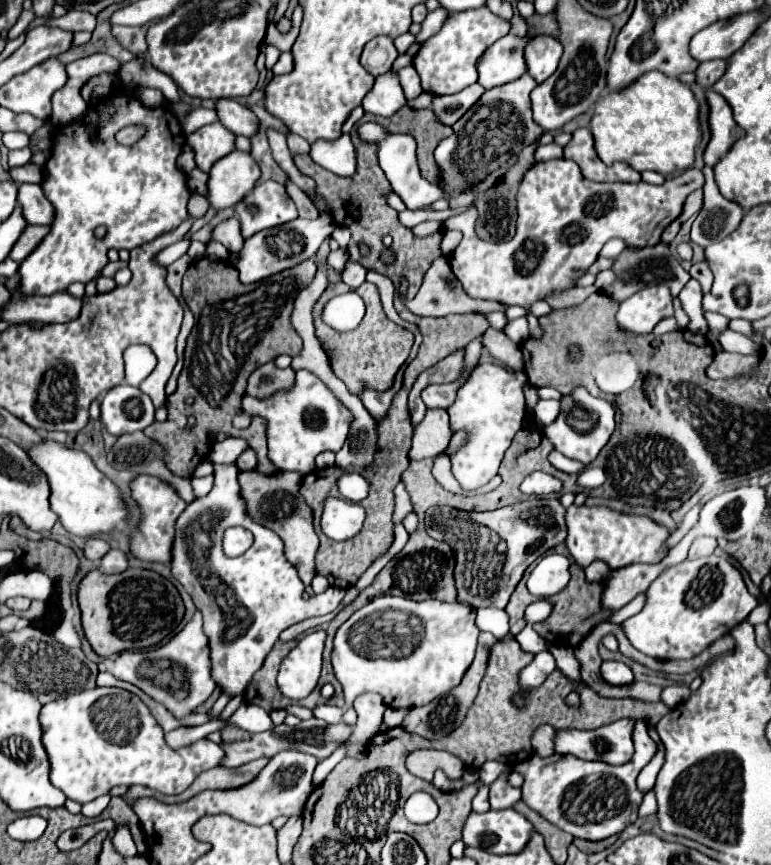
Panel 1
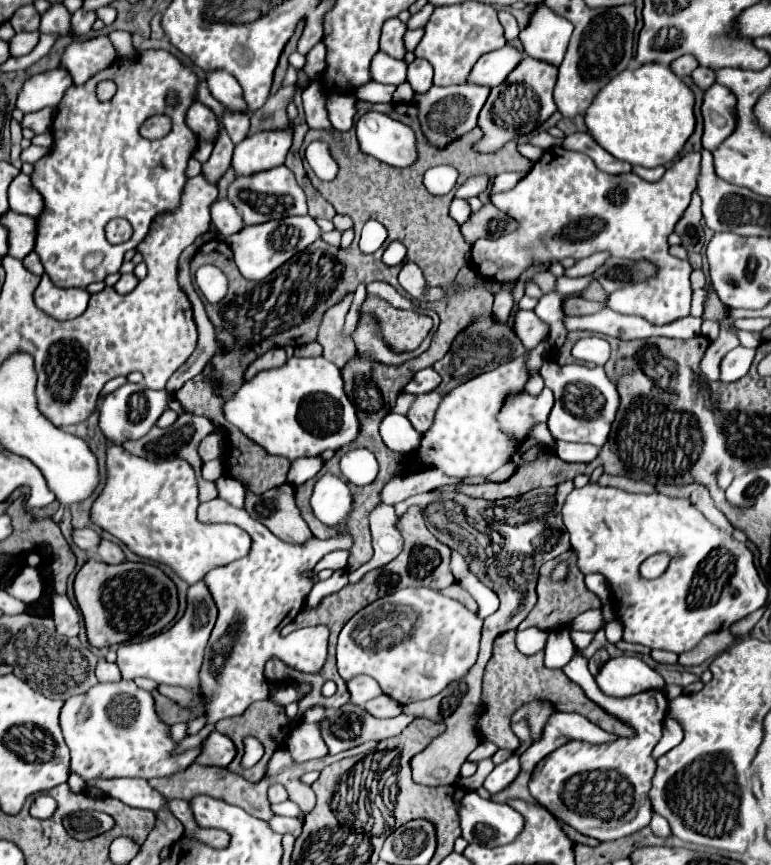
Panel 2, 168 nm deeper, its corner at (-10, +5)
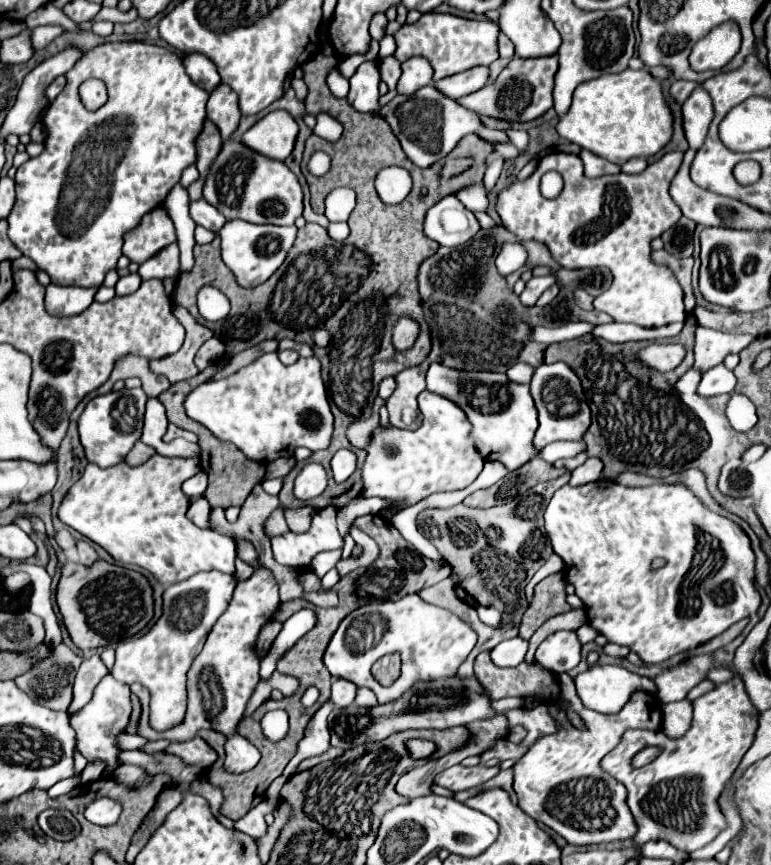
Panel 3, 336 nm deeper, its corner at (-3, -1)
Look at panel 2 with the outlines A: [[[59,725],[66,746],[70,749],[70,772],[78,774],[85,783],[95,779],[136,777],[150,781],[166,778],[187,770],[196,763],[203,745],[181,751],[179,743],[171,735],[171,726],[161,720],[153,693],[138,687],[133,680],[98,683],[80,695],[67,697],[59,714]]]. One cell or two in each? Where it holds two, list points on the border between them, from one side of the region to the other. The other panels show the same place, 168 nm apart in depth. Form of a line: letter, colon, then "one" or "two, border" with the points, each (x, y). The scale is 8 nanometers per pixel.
A: one

